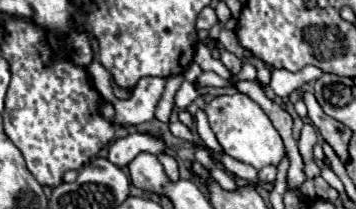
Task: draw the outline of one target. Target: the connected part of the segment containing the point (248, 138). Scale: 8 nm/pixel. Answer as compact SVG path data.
M233 94L233 96L215 96L207 106L207 120L209 126L217 138L217 142L221 144L223 152L229 154L231 158L253 166L255 170L261 170L263 166L269 164L279 164L281 158L285 156L285 146L281 136L277 134L277 130L273 128L271 120L267 118L267 114L261 110L261 106L257 102L253 102L247 94Z

